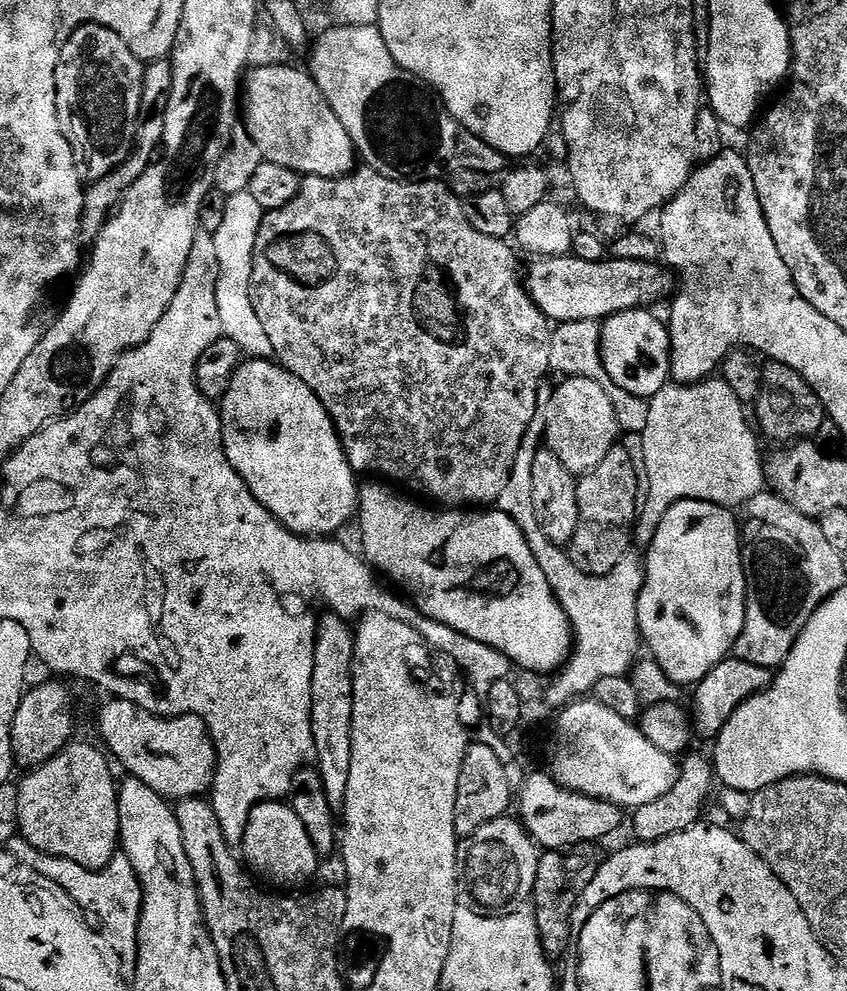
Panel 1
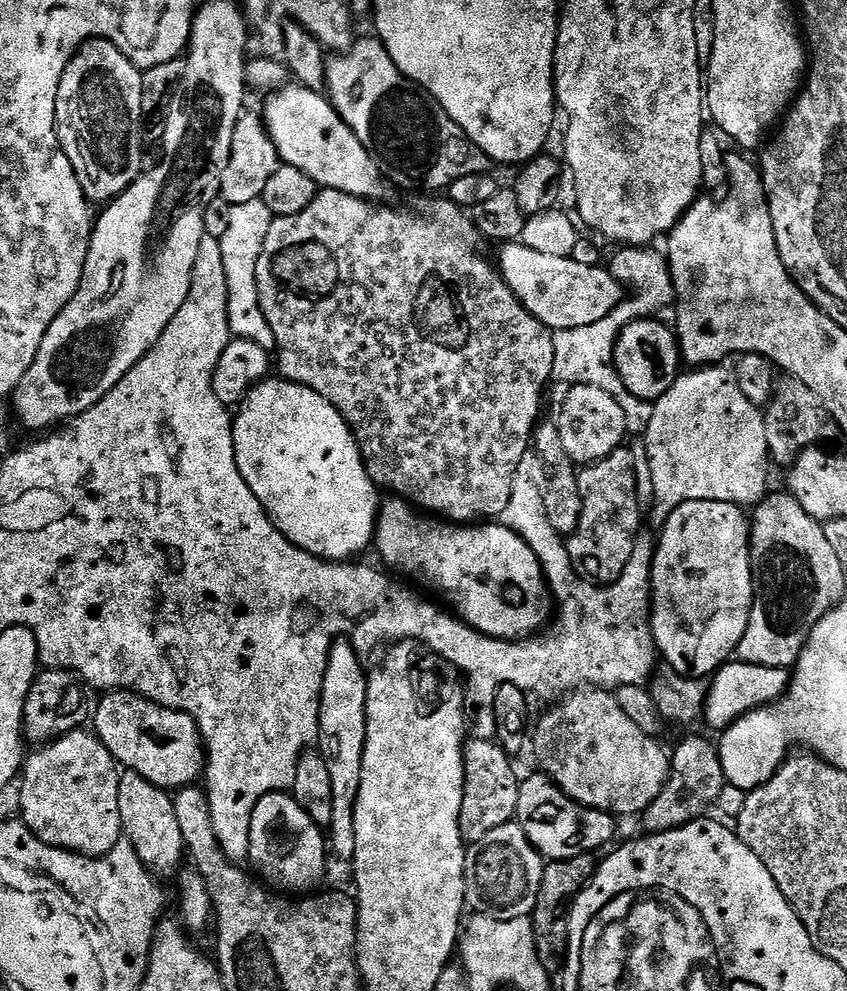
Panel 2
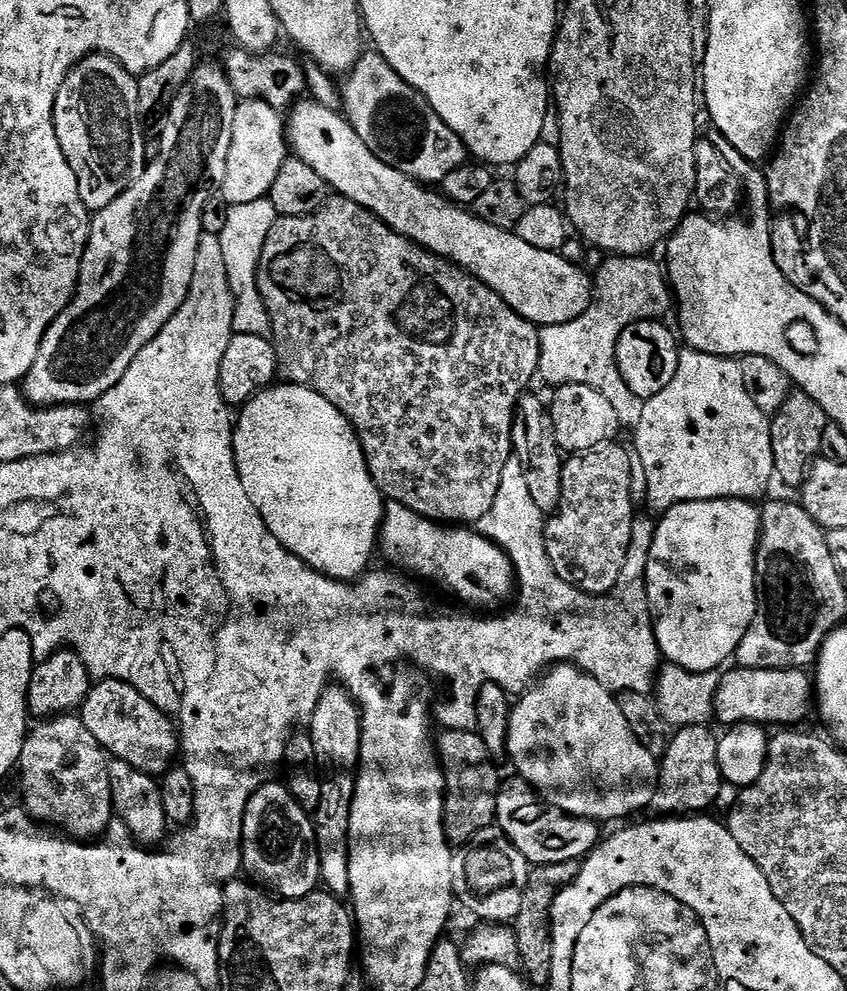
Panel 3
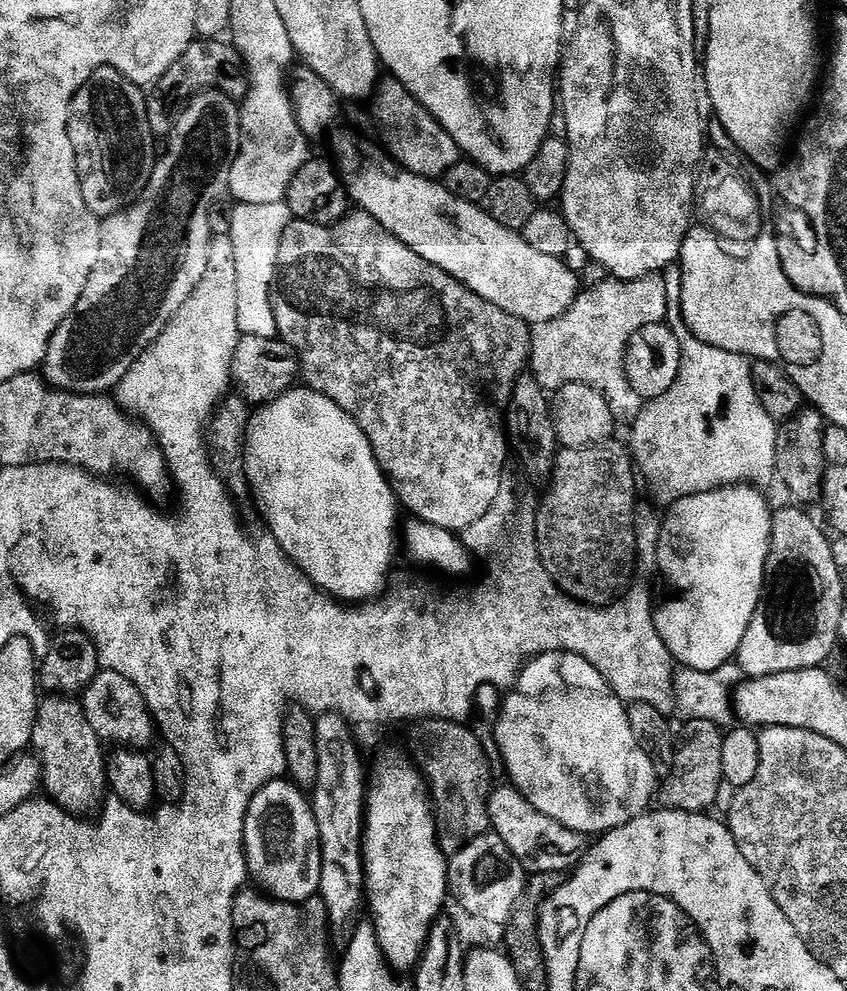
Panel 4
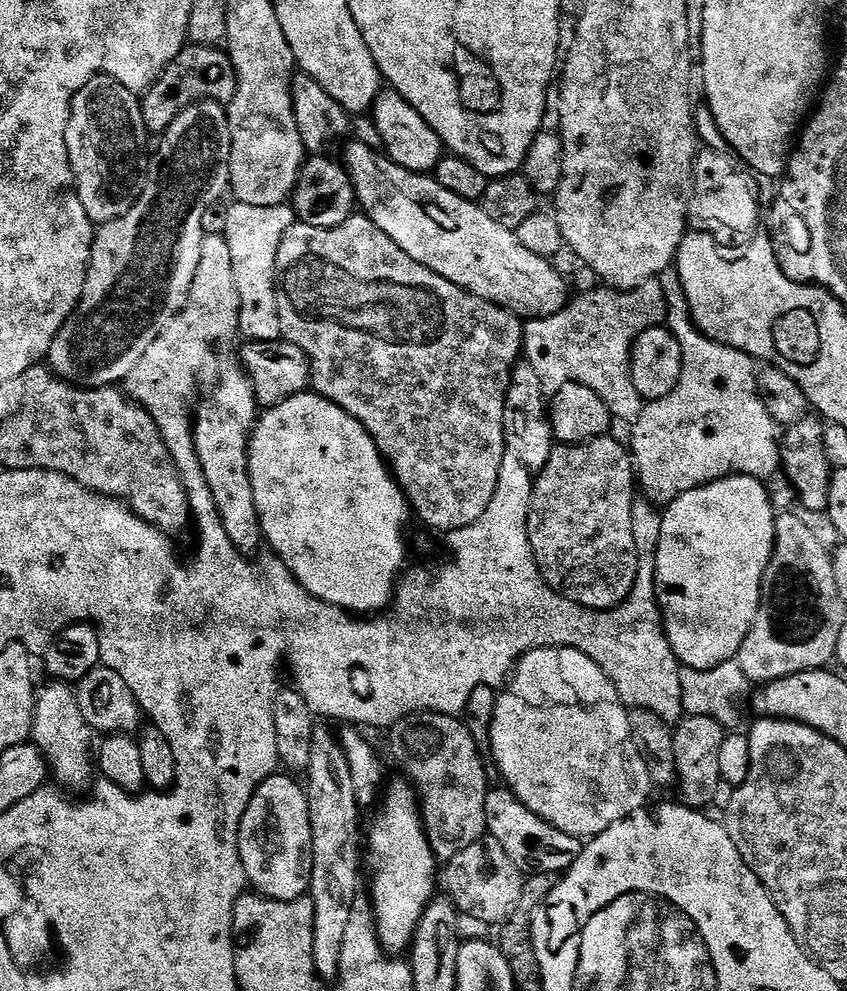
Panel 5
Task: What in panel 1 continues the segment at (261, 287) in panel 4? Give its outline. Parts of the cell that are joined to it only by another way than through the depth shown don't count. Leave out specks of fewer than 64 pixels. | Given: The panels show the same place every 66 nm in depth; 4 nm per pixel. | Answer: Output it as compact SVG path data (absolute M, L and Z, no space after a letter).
M239 192L223 201L224 213L212 237L218 254L218 314L222 318L222 333L227 339L238 342L241 353L258 360L272 360L276 355L266 329L254 311L252 301L252 275L254 274L254 246L262 226L264 211L258 206L254 194Z

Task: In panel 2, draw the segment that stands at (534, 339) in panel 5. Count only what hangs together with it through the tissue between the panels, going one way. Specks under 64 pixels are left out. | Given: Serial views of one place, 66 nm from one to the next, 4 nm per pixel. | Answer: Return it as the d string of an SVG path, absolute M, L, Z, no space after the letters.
M620 246L615 250L610 263L612 276L624 285L628 293L612 313L598 322L590 322L588 326L578 326L574 330L556 332L552 338L554 346L554 366L552 376L560 379L564 386L585 384L598 386L598 390L606 390L619 402L628 421L628 431L632 434L643 434L648 429L652 417L652 404L647 400L639 400L622 382L616 369L614 355L616 353L616 337L625 325L633 320L655 317L663 308L671 309L676 299L676 287L668 269L668 258L663 251L655 252L652 246Z

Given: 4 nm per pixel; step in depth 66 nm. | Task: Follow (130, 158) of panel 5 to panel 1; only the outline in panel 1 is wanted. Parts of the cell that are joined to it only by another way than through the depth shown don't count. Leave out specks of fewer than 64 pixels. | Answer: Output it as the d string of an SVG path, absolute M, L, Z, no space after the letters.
M83 24L60 46L60 61L56 67L58 122L64 135L78 142L75 145L78 167L85 181L106 178L131 156L136 143L136 126L140 122L145 67L145 61L136 57L134 50L130 50L130 46L123 38L101 24Z

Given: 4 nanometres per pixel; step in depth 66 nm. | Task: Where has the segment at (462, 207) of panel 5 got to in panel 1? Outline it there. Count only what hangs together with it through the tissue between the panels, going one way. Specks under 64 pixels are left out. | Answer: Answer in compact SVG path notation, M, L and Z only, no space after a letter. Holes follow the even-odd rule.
M264 64L261 68L254 68L247 73L242 84L242 124L258 146L261 157L269 164L293 168L301 177L334 178L349 175L357 167L358 153L350 134L346 134L346 126L338 122L338 114L334 114L311 75L307 71L287 68L284 64ZM569 254L540 258L533 264L536 265L526 272L526 287L532 296L532 301L542 310L542 314L557 325L583 320L603 322L609 316L619 312L629 312L632 308L647 309L652 306L648 304L656 304L664 299L667 301L678 284L677 277L663 263L650 260L605 258L598 262L582 262L578 257Z

